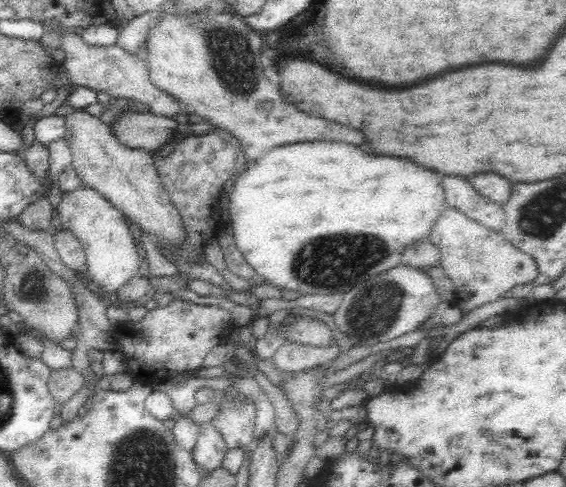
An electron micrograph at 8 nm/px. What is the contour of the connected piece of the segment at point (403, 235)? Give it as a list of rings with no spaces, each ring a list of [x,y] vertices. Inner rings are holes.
[[[295,142],[267,150],[260,158],[248,162],[248,166],[236,175],[232,190],[228,192],[228,225],[237,249],[256,274],[270,285],[282,290],[294,290],[302,294],[328,294],[336,290],[347,290],[365,282],[371,276],[401,264],[402,250],[416,241],[427,240],[427,230],[436,218],[441,206],[446,203],[442,194],[442,182],[436,176],[410,160],[390,158],[382,154],[366,154],[358,146],[344,142]]]

